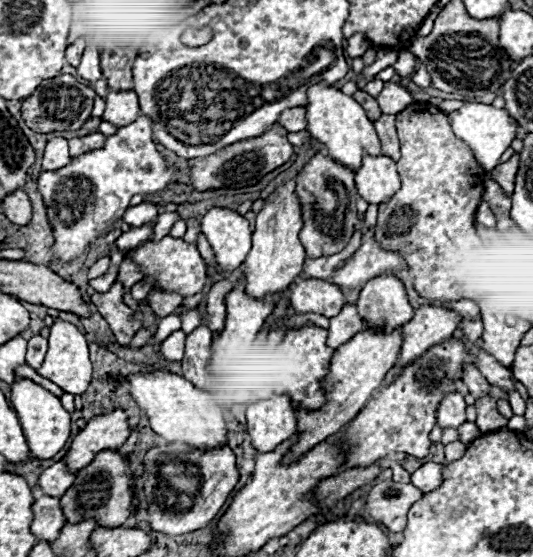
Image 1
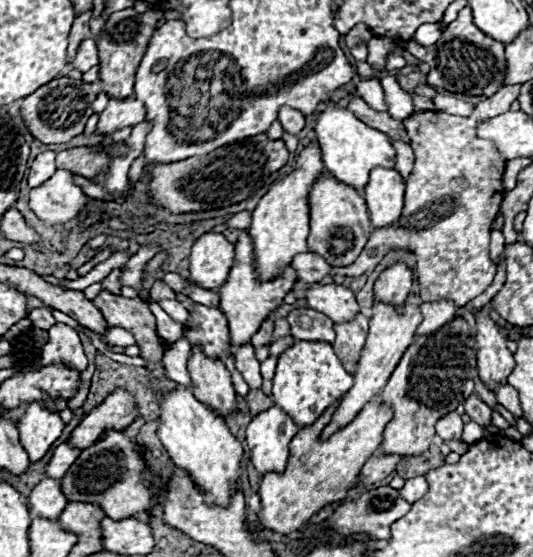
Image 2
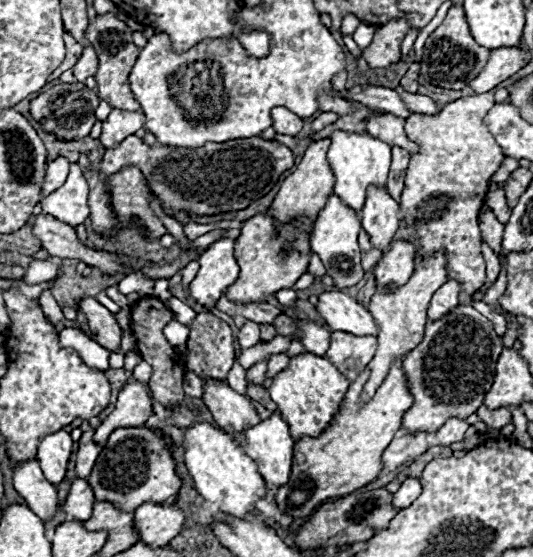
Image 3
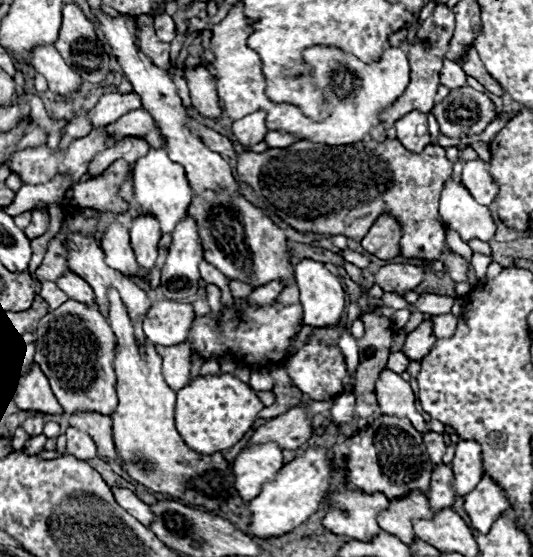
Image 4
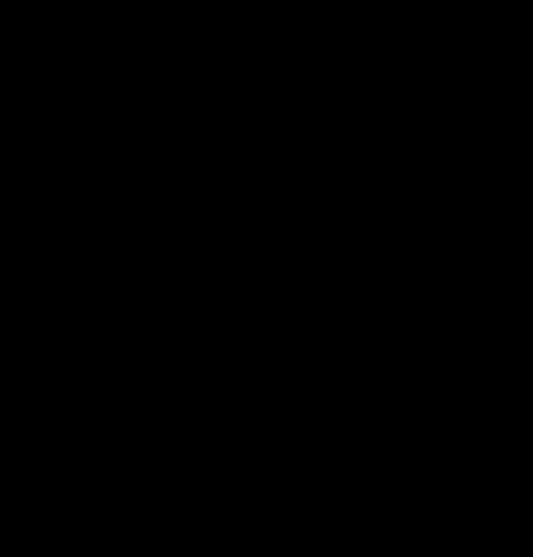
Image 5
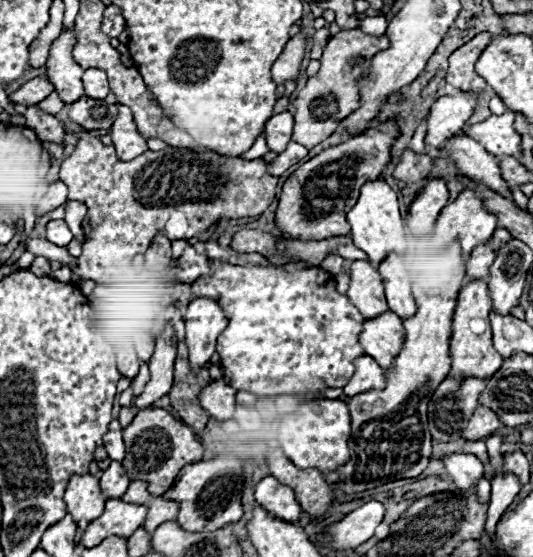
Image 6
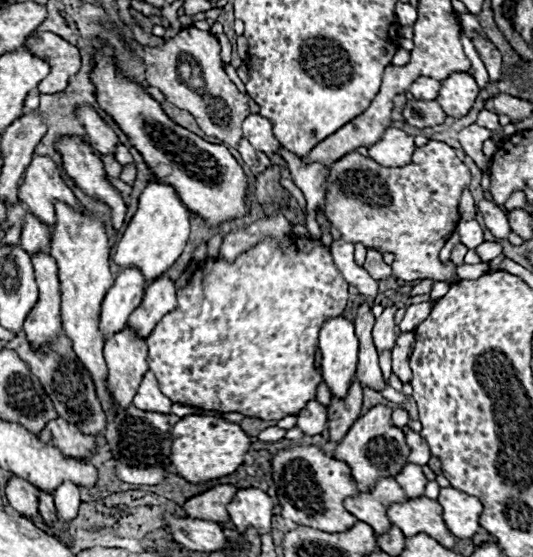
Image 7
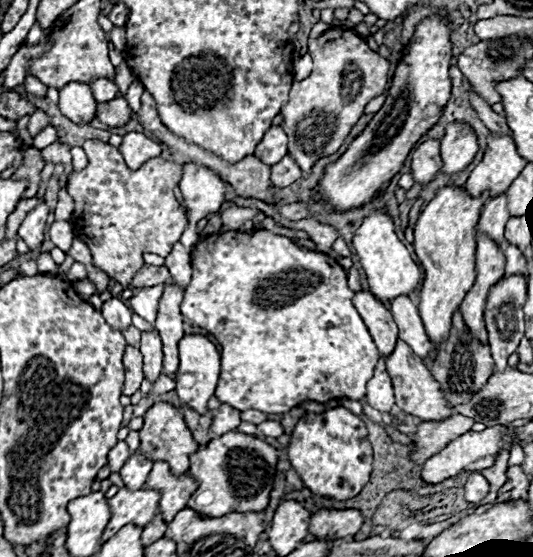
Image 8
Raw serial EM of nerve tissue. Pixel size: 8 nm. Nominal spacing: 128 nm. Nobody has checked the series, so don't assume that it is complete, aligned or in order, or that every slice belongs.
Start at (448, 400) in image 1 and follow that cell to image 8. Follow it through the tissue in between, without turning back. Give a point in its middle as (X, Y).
(477, 489)

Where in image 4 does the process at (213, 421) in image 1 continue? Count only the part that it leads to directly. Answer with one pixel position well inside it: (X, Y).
(284, 504)

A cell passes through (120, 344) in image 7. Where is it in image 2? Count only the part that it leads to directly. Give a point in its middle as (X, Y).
(339, 303)

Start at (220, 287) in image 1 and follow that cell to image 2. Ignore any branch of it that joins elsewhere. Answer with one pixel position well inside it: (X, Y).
(207, 328)

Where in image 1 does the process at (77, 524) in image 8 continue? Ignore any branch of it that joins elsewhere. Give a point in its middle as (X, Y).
(47, 426)

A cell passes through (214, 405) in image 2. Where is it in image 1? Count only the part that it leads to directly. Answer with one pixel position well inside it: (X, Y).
(196, 367)

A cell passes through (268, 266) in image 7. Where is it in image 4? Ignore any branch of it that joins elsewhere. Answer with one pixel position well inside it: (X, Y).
(257, 337)

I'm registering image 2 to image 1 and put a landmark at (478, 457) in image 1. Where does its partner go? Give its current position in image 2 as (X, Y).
(476, 464)

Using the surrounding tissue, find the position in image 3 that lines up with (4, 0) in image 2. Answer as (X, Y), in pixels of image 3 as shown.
(1, 1)

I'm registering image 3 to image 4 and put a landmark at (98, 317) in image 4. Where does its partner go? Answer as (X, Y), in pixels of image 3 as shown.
(435, 320)

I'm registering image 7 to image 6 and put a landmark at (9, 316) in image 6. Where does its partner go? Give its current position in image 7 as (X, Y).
(510, 306)

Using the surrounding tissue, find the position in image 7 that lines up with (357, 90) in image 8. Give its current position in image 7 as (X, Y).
(182, 88)

